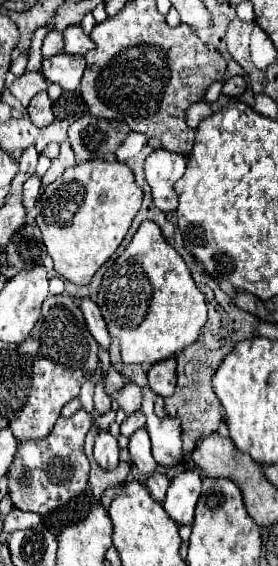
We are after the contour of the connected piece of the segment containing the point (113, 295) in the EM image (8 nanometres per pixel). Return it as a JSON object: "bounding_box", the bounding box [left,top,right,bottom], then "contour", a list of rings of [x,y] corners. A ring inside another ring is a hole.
{"bounding_box":[96,221,206,371],"contour":[[[142,221],[136,235],[130,241],[130,245],[112,263],[112,267],[108,267],[108,271],[102,277],[102,285],[100,285],[96,303],[98,303],[102,317],[108,325],[108,333],[112,337],[120,339],[122,361],[124,363],[138,363],[146,371],[154,363],[170,359],[178,351],[190,347],[198,339],[200,329],[206,323],[204,295],[194,285],[184,259],[174,251],[172,245],[168,245],[160,227],[154,221]]]}

